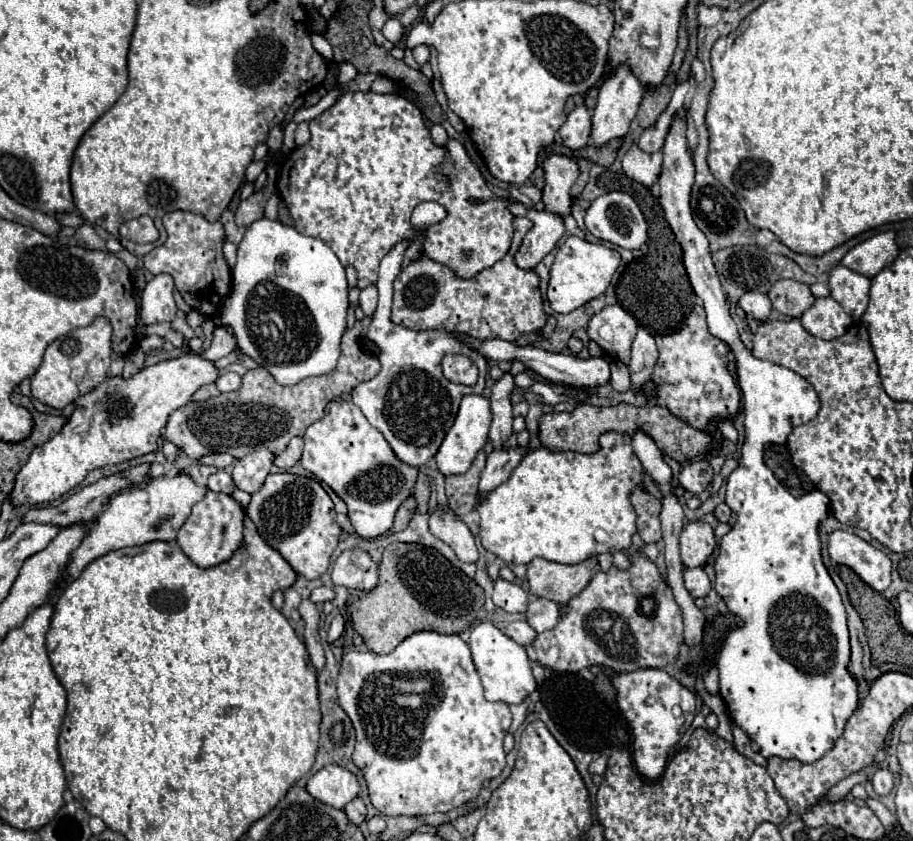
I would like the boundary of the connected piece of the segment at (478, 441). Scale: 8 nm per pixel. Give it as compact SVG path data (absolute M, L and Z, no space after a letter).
M468 395L464 397L464 401L460 403L460 411L456 415L454 425L450 427L450 431L446 433L438 453L434 455L438 471L442 477L450 477L450 475L462 475L468 471L470 463L474 461L476 453L484 447L486 439L488 439L488 429L490 429L490 403L484 395Z

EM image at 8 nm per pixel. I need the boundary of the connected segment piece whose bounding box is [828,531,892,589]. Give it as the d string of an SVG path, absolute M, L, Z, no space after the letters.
M848 531L830 533L828 551L830 551L832 561L836 561L840 565L848 565L872 589L890 587L892 561L882 551L878 551L870 543L862 541L858 535L848 533Z

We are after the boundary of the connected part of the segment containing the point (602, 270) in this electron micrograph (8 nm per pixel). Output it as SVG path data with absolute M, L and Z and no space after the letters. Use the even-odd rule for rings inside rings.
M568 237L564 245L558 247L556 259L550 267L550 279L546 287L546 299L556 313L572 313L594 297L600 297L620 265L620 253L604 245L588 243L580 237Z

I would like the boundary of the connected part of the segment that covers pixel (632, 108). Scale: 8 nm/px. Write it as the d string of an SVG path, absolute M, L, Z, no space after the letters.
M620 65L614 73L614 77L606 79L604 85L600 87L598 103L592 111L592 145L602 147L612 139L622 139L630 131L630 123L636 117L638 105L642 101L642 87L640 81L632 75L632 71L626 65Z

